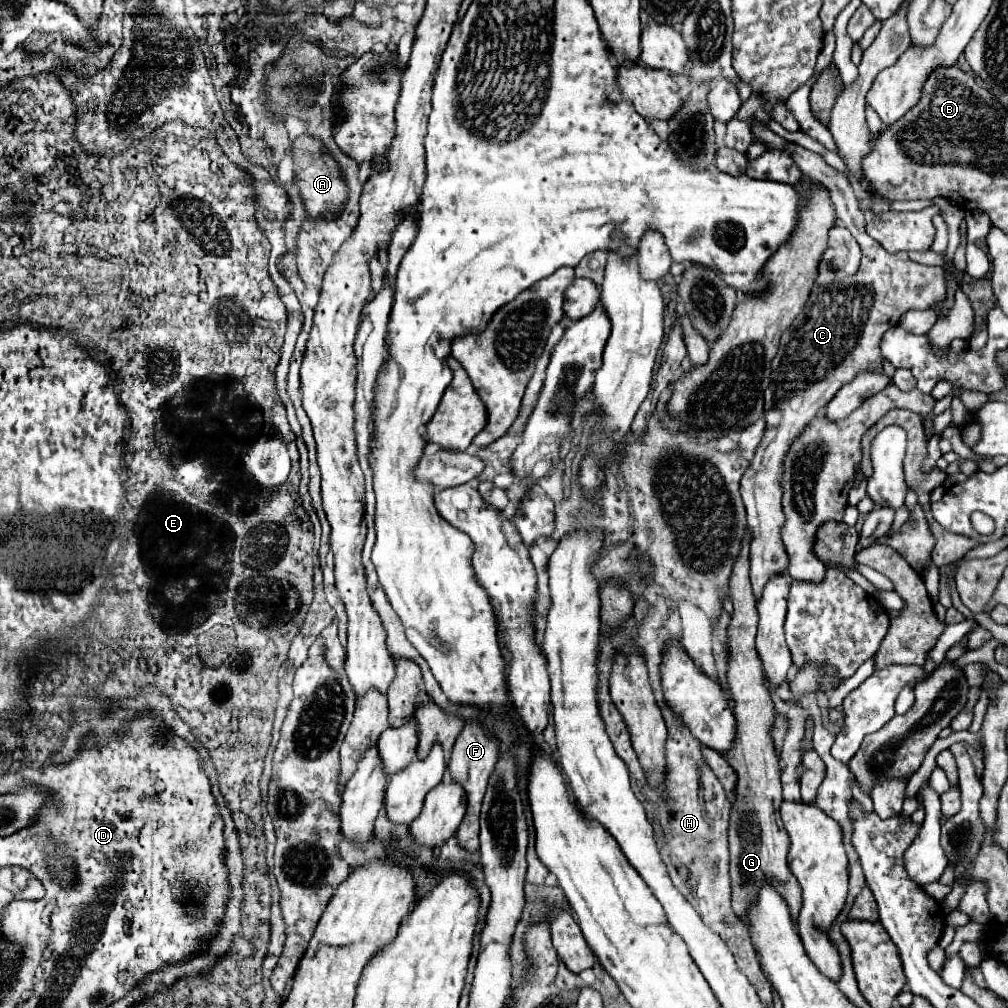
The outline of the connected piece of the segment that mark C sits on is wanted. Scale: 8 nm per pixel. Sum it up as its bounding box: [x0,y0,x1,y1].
[741,126,945,598]

